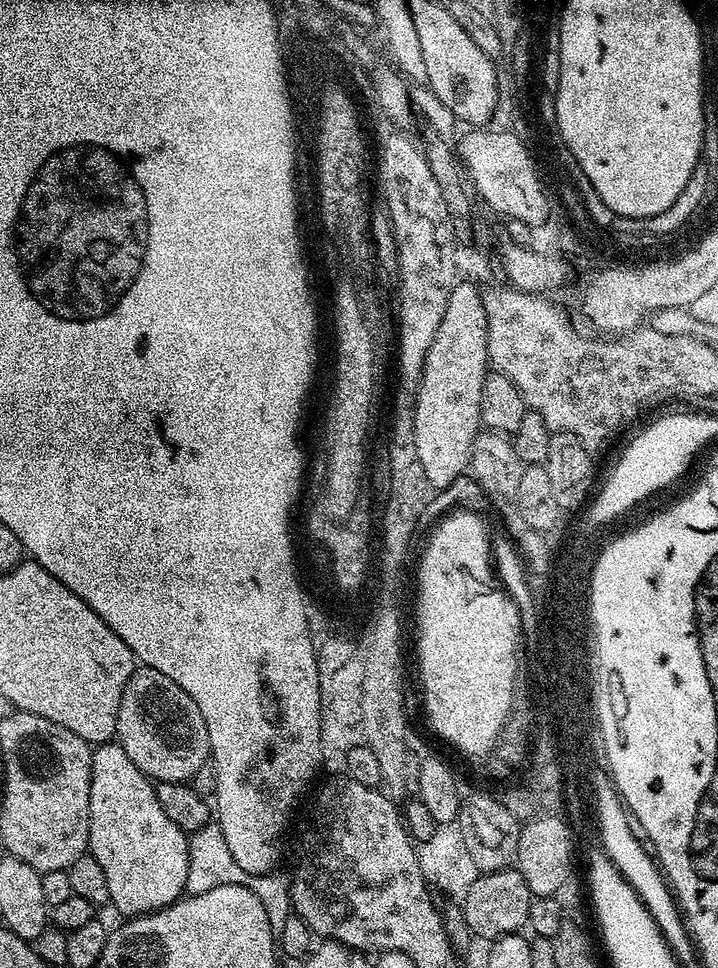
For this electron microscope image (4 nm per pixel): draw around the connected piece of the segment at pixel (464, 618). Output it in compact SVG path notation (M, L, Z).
M453 511L431 529L427 540L424 557L418 560L424 593L421 600L423 640L416 644L420 654L420 680L424 683L424 708L433 730L446 743L453 744L458 753L481 754L491 743L504 718L504 709L508 708L511 658L516 649L516 608L508 604L508 596L496 588L496 580L488 572L488 540L484 540L480 520L459 516Z

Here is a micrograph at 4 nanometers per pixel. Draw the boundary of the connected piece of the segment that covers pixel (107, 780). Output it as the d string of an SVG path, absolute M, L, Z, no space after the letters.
M118 742L97 744L92 750L88 852L96 859L98 866L102 866L102 870L106 873L106 887L110 890L111 907L116 907L117 910L121 912L121 917L131 918L134 916L145 916L147 912L156 912L160 908L170 906L185 895L186 866L190 866L190 858L188 857L188 836L181 828L174 826L174 822L170 822L170 818L166 818L166 810L162 810L162 806L158 806L158 798L156 797L153 781L149 780L147 776L144 776L142 770L138 770L138 766L134 766L134 762L130 762L130 758L126 755L126 750L122 750L122 746Z

